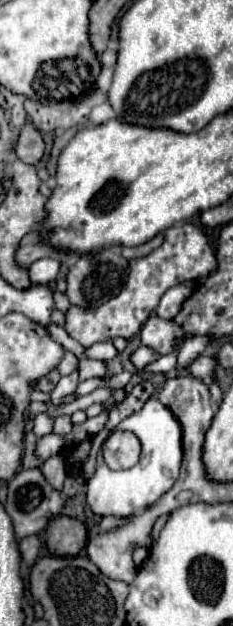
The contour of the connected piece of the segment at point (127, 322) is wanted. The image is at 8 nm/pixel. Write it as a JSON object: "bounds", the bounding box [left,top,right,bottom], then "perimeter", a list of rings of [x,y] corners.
{"bounds":[65,222,217,346],"perimeter":[[[185,222],[183,226],[171,226],[169,230],[165,230],[163,244],[143,258],[129,260],[129,268],[131,272],[121,294],[95,308],[81,308],[71,304],[71,308],[65,312],[65,330],[81,346],[91,346],[95,342],[111,342],[119,336],[129,340],[141,330],[141,324],[155,310],[165,290],[187,280],[203,282],[217,268],[217,260],[203,228]]]}

